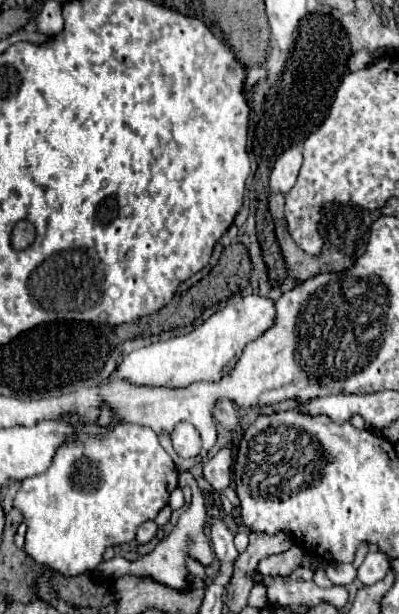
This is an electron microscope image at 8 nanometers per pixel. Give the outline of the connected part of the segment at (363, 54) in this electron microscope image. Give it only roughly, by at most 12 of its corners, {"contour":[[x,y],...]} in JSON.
{"contour":[[366,50],[356,52],[348,68],[350,72],[364,70],[372,64]]}

